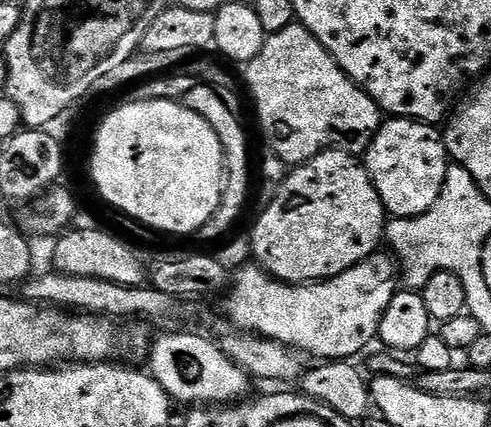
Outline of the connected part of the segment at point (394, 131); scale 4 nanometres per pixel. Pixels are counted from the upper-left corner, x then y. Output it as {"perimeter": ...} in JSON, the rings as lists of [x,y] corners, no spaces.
{"perimeter":[[[392,116],[368,145],[366,165],[385,211],[392,218],[416,218],[438,200],[450,159],[441,131],[435,125]]]}

